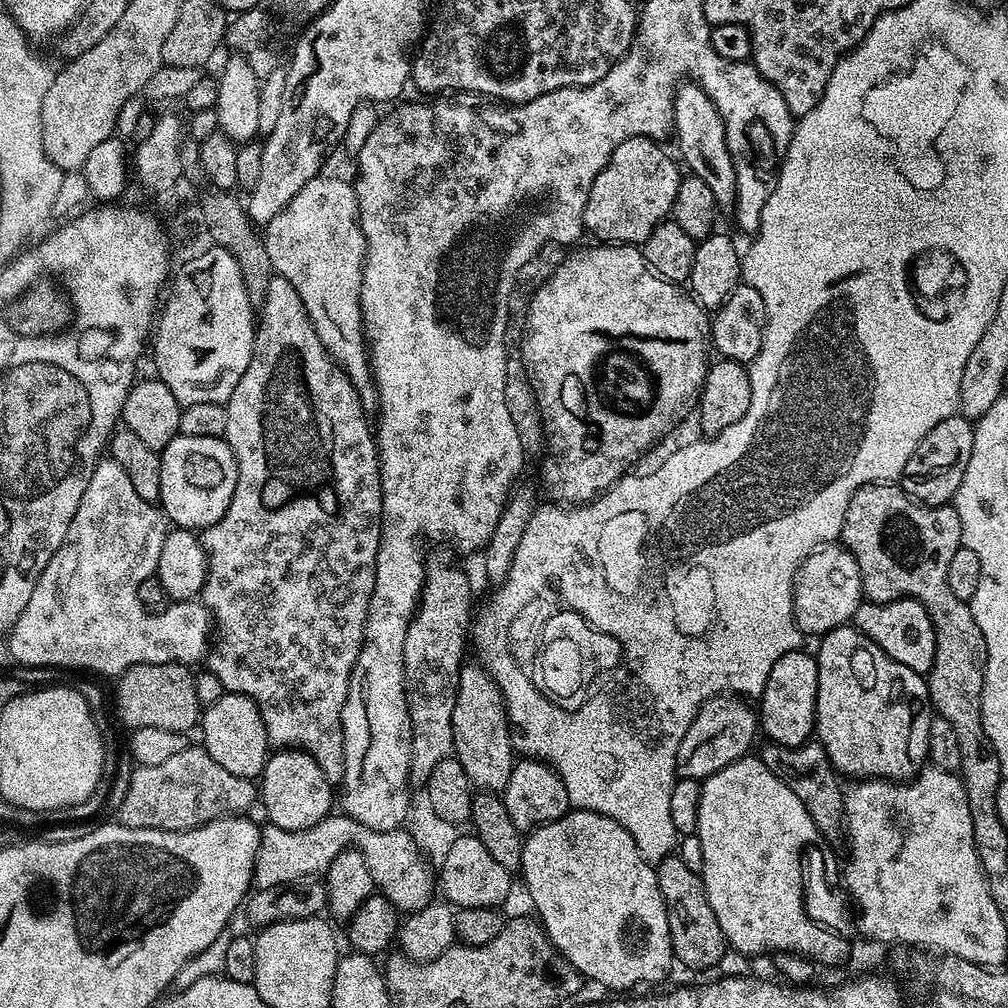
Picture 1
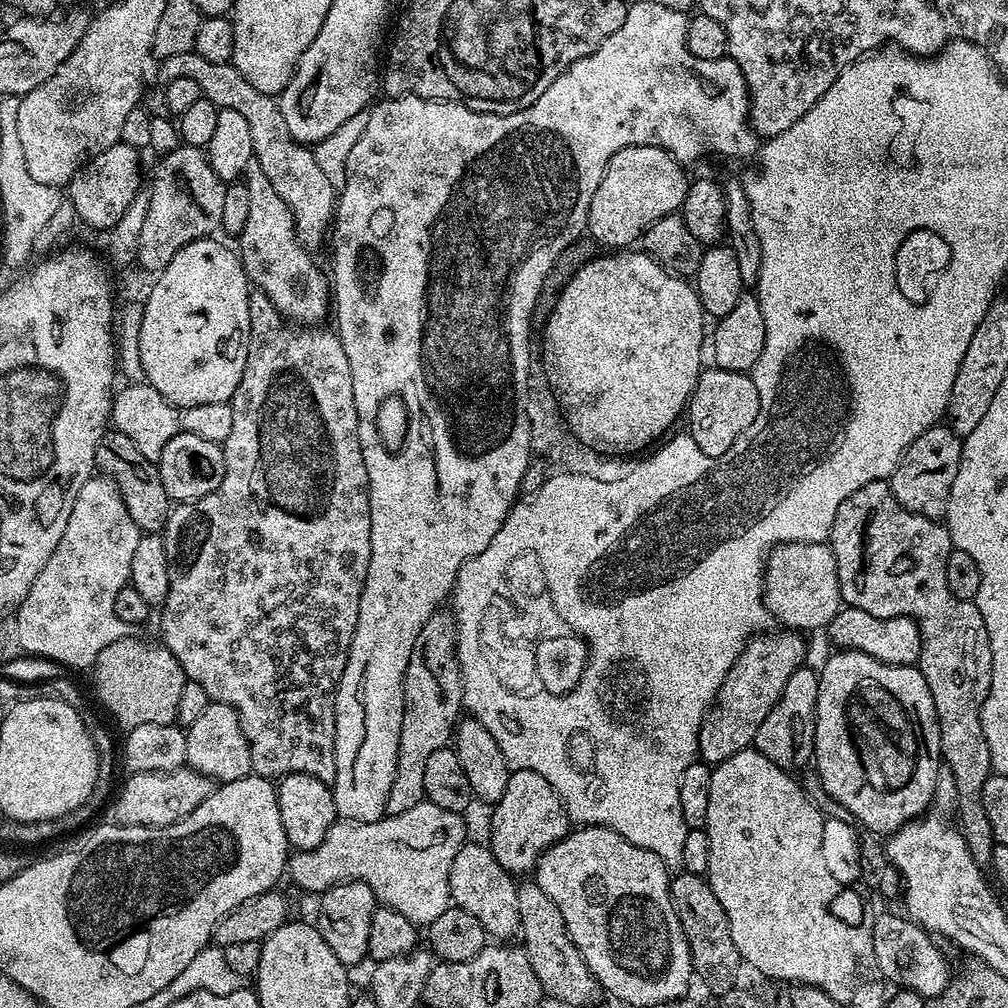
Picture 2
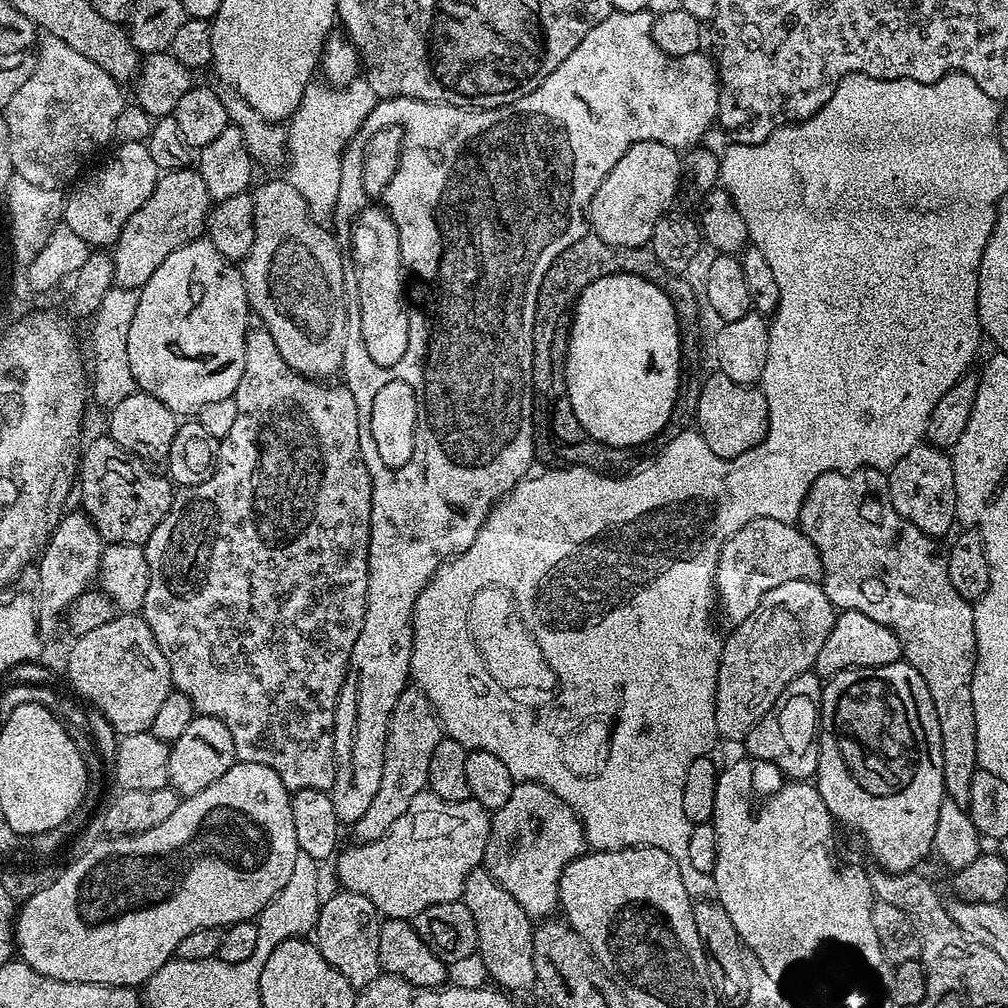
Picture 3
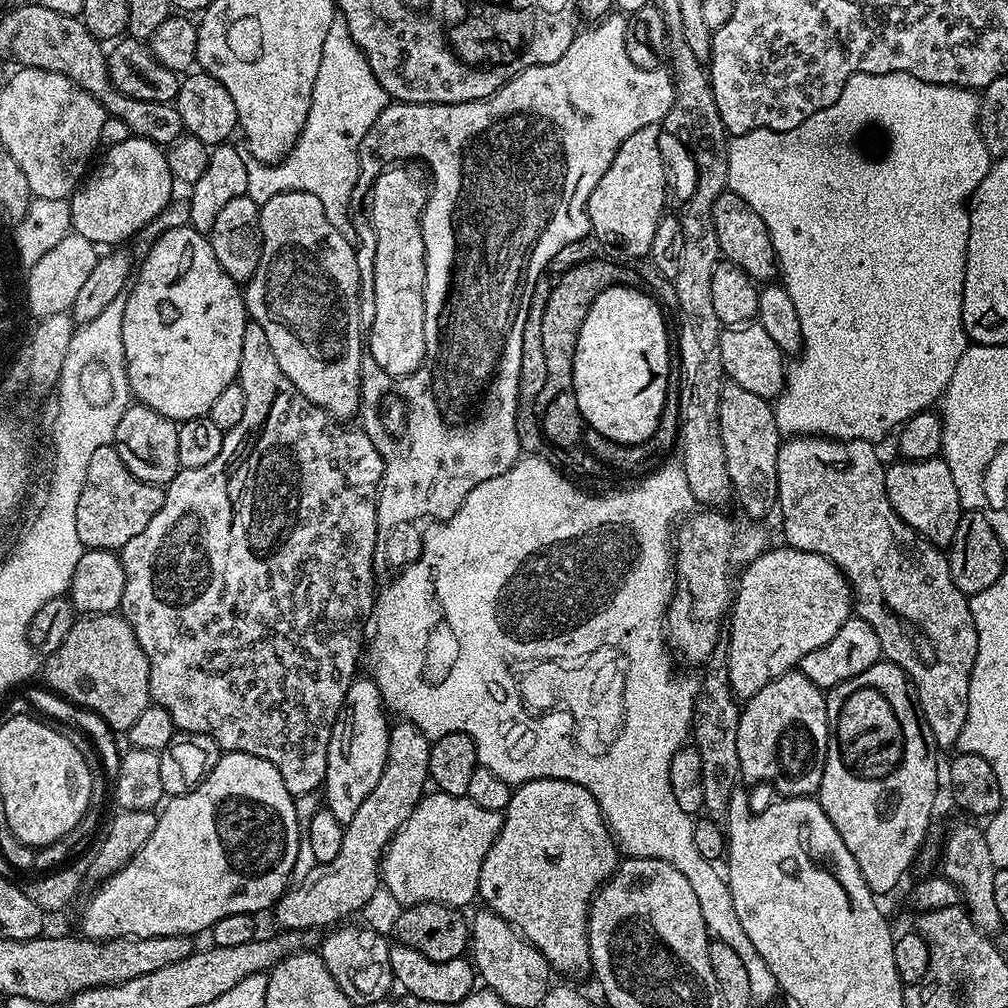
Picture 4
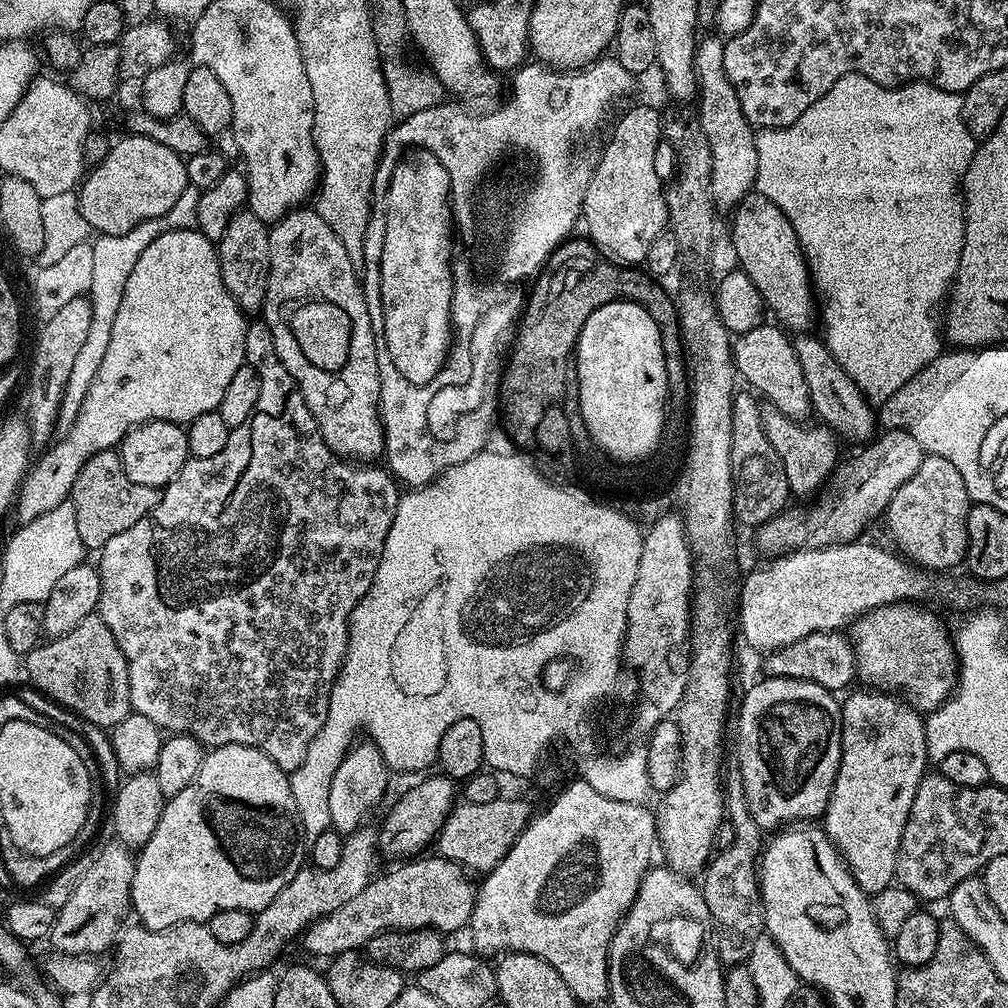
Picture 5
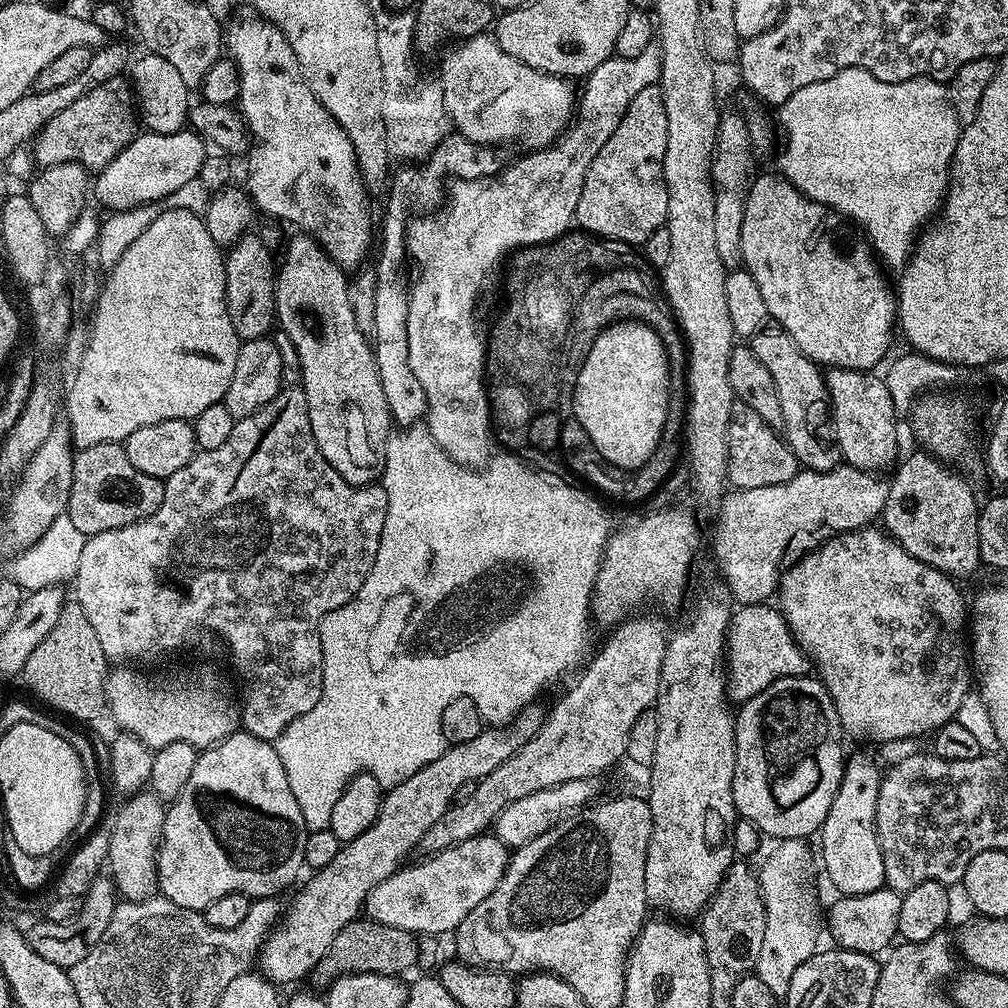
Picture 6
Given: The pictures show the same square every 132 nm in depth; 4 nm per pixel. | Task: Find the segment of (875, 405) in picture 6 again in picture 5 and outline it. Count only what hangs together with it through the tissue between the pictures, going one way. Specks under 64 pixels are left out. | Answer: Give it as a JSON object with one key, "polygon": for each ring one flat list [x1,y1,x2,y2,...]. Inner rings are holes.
{"polygon":[[808,334,797,335,800,337,795,337,792,340,792,345,794,346,794,354,798,354,798,363,802,366,802,374,806,378,806,390,812,403,812,412,815,415,820,415,817,416,819,423,826,428,831,428,841,441,871,441,878,428,878,416,868,397,844,373,840,363,833,358,819,335,804,335]]}

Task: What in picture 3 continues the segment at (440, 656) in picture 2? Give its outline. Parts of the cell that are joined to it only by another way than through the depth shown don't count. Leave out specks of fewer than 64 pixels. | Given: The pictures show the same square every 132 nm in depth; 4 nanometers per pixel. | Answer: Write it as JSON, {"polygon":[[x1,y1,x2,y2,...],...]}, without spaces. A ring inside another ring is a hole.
{"polygon":[[415,686,404,688,390,714,382,766,382,786,378,786,378,794,374,794,366,814,362,814,362,818,358,818,358,822,350,828,359,843,369,844,371,840,382,838,382,834,386,834,386,830,390,830,390,826,394,826,394,822,402,818,402,814,406,814,410,802,414,802,414,794,427,789,430,754,434,754,434,746,438,746,441,738,440,720,426,694]]}

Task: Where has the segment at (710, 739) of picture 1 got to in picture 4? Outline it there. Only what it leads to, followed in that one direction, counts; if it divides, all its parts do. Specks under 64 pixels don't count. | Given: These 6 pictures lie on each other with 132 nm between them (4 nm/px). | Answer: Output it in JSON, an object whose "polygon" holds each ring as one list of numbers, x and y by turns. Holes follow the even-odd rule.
{"polygon":[[775,546,769,547,761,556,754,558,754,562,750,562,748,567,738,577,738,583,734,588,734,599,730,605,732,629,729,632,727,629,726,632,728,681,737,701,747,702,754,694,758,694,758,690,762,690,767,684,777,680,779,676,784,676,786,673,793,671,799,665,800,660,806,658,806,654,810,654,810,650,818,650,822,646,826,646,826,642,830,642,830,638,834,638,834,634,838,634,838,630,842,630,842,626,853,615,853,612,854,601,852,599,852,590,848,587,848,580,844,577,844,573,840,569,835,568,826,558,822,558,813,552,789,548,787,546,781,546,781,548,775,548]]}

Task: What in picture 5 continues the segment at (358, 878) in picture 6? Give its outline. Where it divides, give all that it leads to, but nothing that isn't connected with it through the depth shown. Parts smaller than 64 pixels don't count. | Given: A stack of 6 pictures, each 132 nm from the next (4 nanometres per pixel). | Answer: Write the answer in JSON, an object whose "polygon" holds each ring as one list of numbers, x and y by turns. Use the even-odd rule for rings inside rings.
{"polygon":[[435,774,435,775,436,776,425,775,423,778,420,778,420,779,425,778,425,780,420,780,417,782,416,785,413,786,413,788,406,789,405,792,402,793,401,796,398,797,397,800,393,802,392,809,389,810,388,817,386,817,384,820,384,825,382,826,379,825,379,828,378,828,378,843,380,846,381,853,383,853,385,857,388,857,388,856,404,856,400,858,415,857,417,854,423,853,425,851,425,849,423,850,423,848,426,847,427,844,429,847,429,845,431,845,433,841,435,841,436,837,439,835,441,826,443,826,446,818,448,817,448,813,451,812,454,807,454,801,457,799,457,796,458,796,458,788,457,788,457,785,448,776,443,774]]}

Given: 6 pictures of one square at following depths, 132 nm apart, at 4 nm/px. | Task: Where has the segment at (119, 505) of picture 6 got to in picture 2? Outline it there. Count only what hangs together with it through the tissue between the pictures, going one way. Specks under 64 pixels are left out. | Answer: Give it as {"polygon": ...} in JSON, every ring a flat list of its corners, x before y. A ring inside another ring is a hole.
{"polygon":[[108,430,98,442,96,468,118,486,122,502,126,502,126,510,130,510,130,518,134,518,141,533,163,533,164,525,168,522,170,501,166,494,166,486,162,486,157,461,146,458,146,454,141,454,138,446,134,446,134,442,126,438,126,434]]}

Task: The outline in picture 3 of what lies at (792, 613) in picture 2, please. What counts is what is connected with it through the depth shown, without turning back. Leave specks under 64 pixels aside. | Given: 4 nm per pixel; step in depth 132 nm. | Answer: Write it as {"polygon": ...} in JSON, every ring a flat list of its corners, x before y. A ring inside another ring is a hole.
{"polygon":[[774,518,751,520,724,543,718,554,716,599,719,619,721,616,728,626,741,624,774,586,795,580,816,580,821,572,818,550,795,523,778,522]]}

